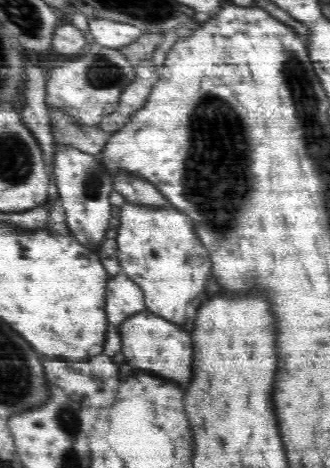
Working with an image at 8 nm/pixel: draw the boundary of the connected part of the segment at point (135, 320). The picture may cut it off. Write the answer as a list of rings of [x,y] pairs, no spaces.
[[[149,310],[133,315],[121,325],[121,343],[123,343],[123,355],[127,363],[135,369],[153,373],[157,377],[165,377],[183,389],[189,387],[193,377],[193,339],[183,327],[177,327],[175,323],[169,323],[166,319],[153,315]]]

